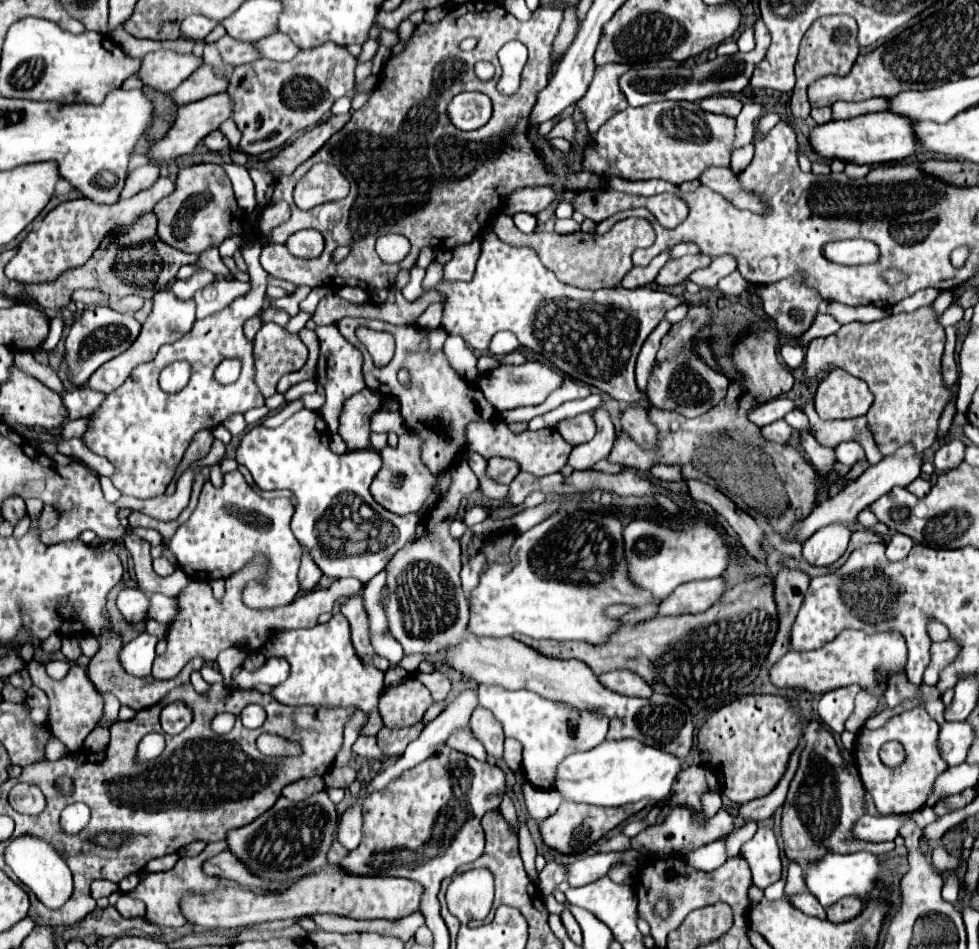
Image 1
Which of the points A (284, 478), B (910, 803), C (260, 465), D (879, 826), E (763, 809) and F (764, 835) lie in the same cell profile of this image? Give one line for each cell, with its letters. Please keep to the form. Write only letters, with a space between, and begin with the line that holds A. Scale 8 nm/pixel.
A C
B
D
E
F

